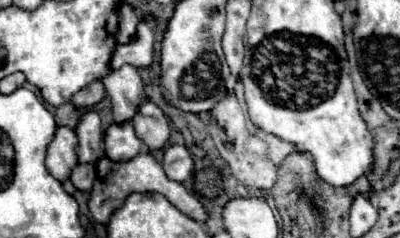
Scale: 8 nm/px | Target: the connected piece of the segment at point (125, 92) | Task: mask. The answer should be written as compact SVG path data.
M134 66L112 70L102 82L106 94L112 98L112 114L116 124L124 124L124 120L130 122L138 108L148 100L140 72Z

